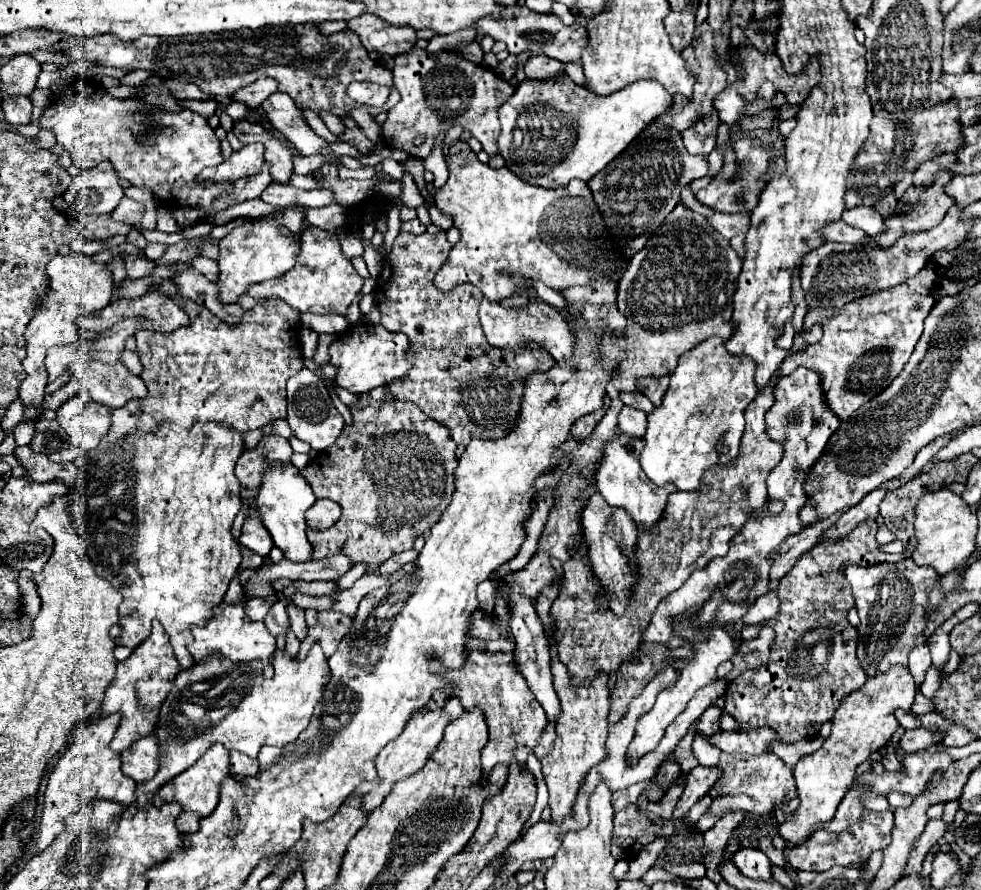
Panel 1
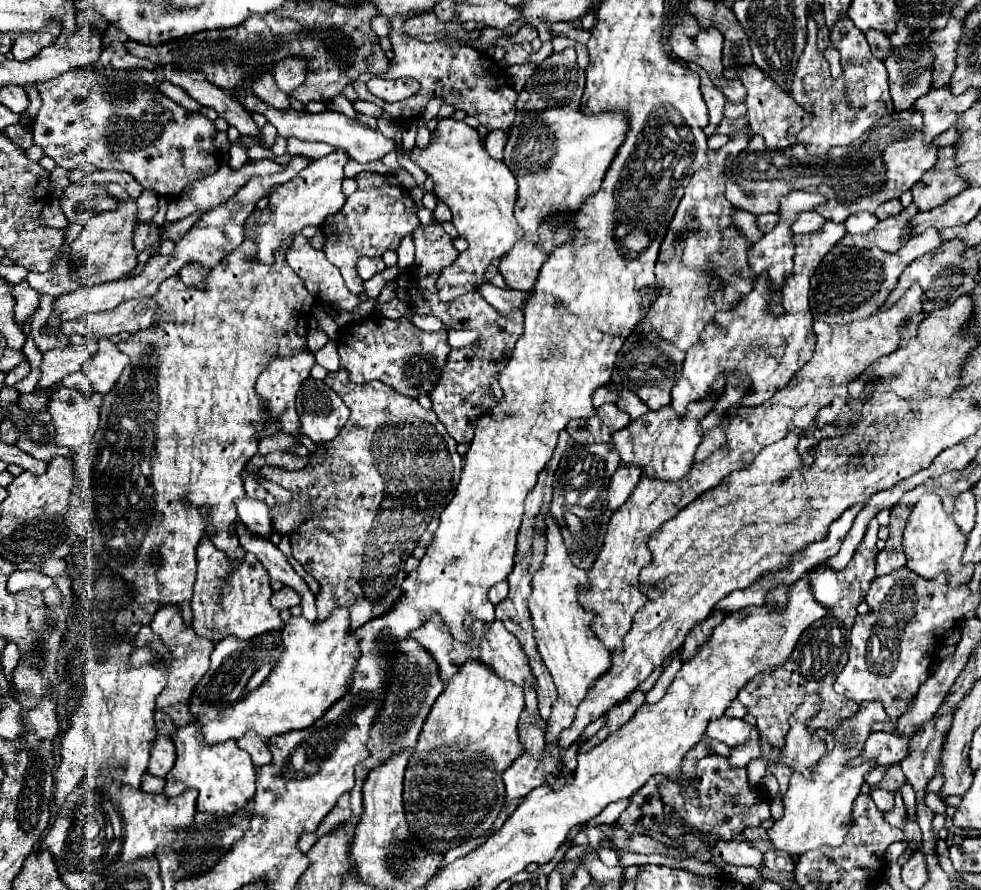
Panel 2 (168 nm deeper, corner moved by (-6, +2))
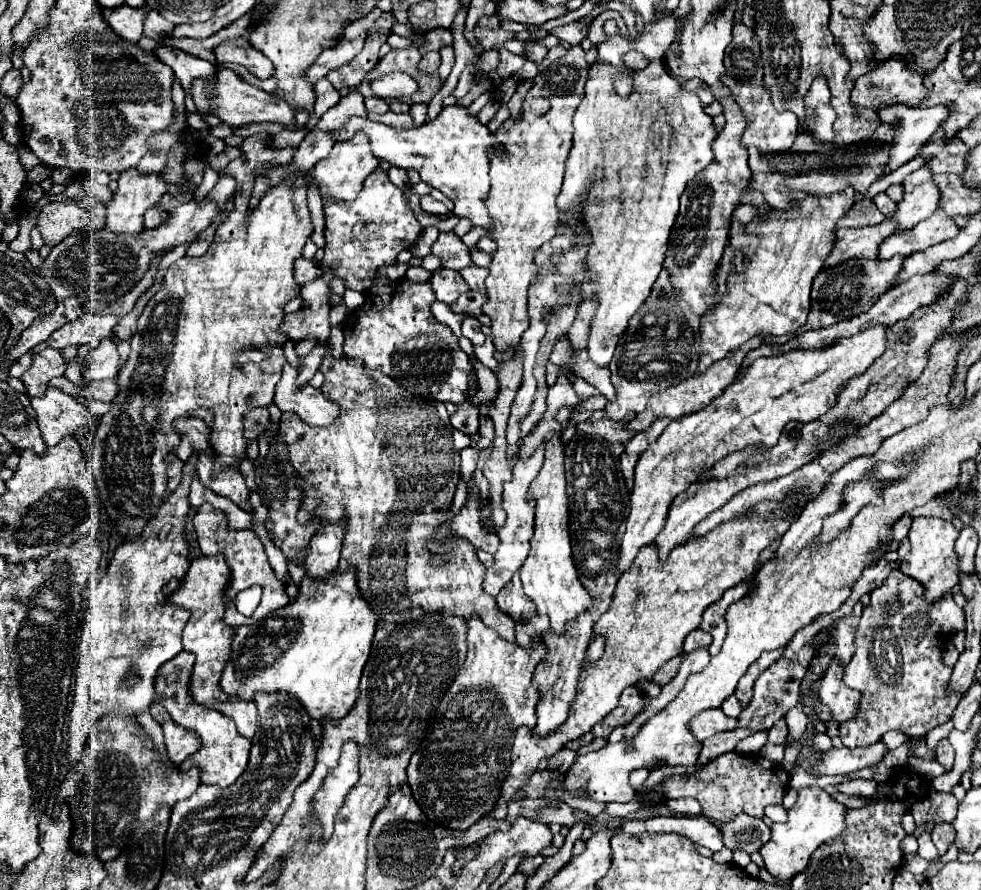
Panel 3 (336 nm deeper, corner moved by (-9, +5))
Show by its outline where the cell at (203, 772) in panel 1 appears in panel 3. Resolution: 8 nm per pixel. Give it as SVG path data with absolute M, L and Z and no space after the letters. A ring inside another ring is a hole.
M181 651L173 661L165 663L157 671L157 677L155 677L155 699L153 701L161 703L169 711L169 715L173 717L173 721L177 725L193 729L193 731L197 731L201 735L201 749L197 753L193 753L181 767L189 769L189 767L197 765L201 769L201 783L229 787L231 783L235 783L235 779L247 767L251 741L245 739L243 735L239 735L233 719L229 719L227 715L221 715L219 711L213 711L209 707L201 707L189 695L191 693L189 679L191 679L193 663L195 663L195 655L189 653L189 651Z

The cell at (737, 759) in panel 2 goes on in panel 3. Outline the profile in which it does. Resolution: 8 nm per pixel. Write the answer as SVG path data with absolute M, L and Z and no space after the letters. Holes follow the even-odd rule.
M779 719L779 721L771 727L771 731L769 731L769 741L771 741L771 743L783 743L783 741L787 739L787 733L789 733L787 721L785 721L785 719Z

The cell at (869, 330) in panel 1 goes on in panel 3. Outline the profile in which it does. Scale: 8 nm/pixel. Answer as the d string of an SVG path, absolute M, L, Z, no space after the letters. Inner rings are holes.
M869 327L855 337L837 339L837 343L825 347L825 351L789 351L775 357L761 357L747 369L739 383L731 383L705 409L671 421L661 437L649 445L645 455L641 455L635 467L631 513L621 541L621 559L617 567L627 571L633 565L635 555L655 541L665 527L669 505L681 491L697 481L701 471L707 471L715 461L749 445L757 445L761 451L773 447L791 419L807 423L821 417L829 411L829 403L833 403L837 389L853 375L865 371L883 351L885 329Z

